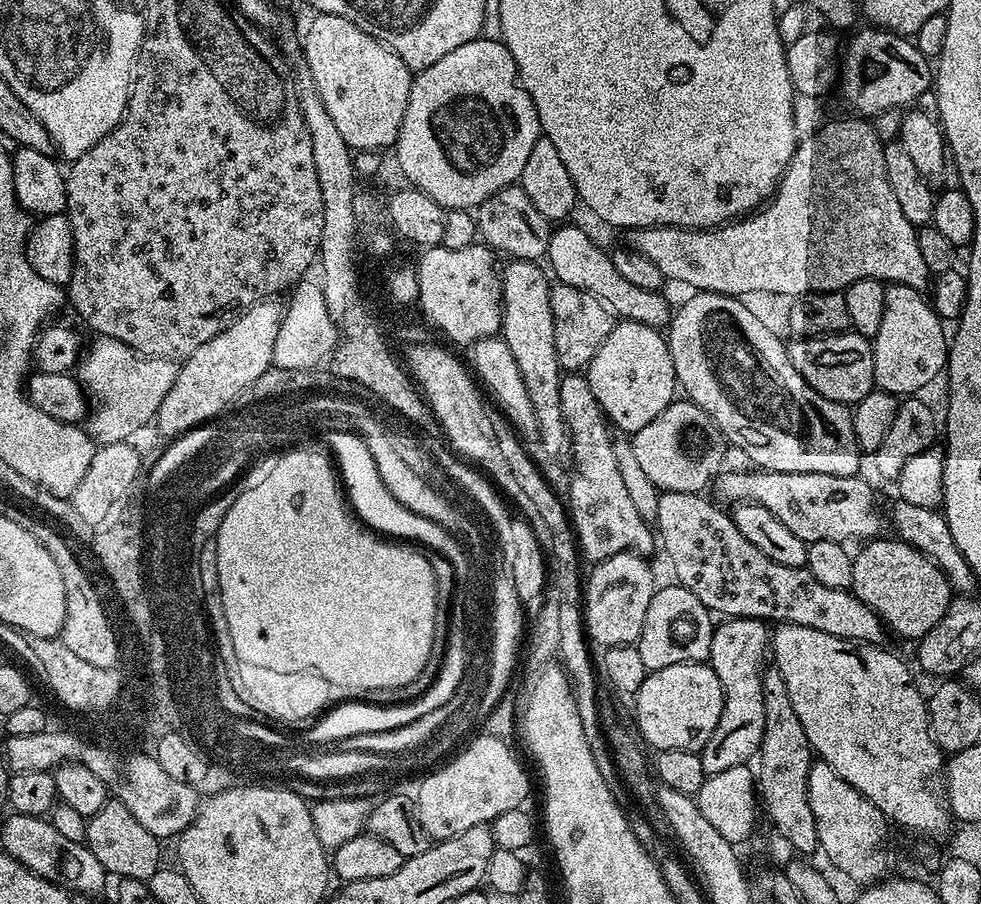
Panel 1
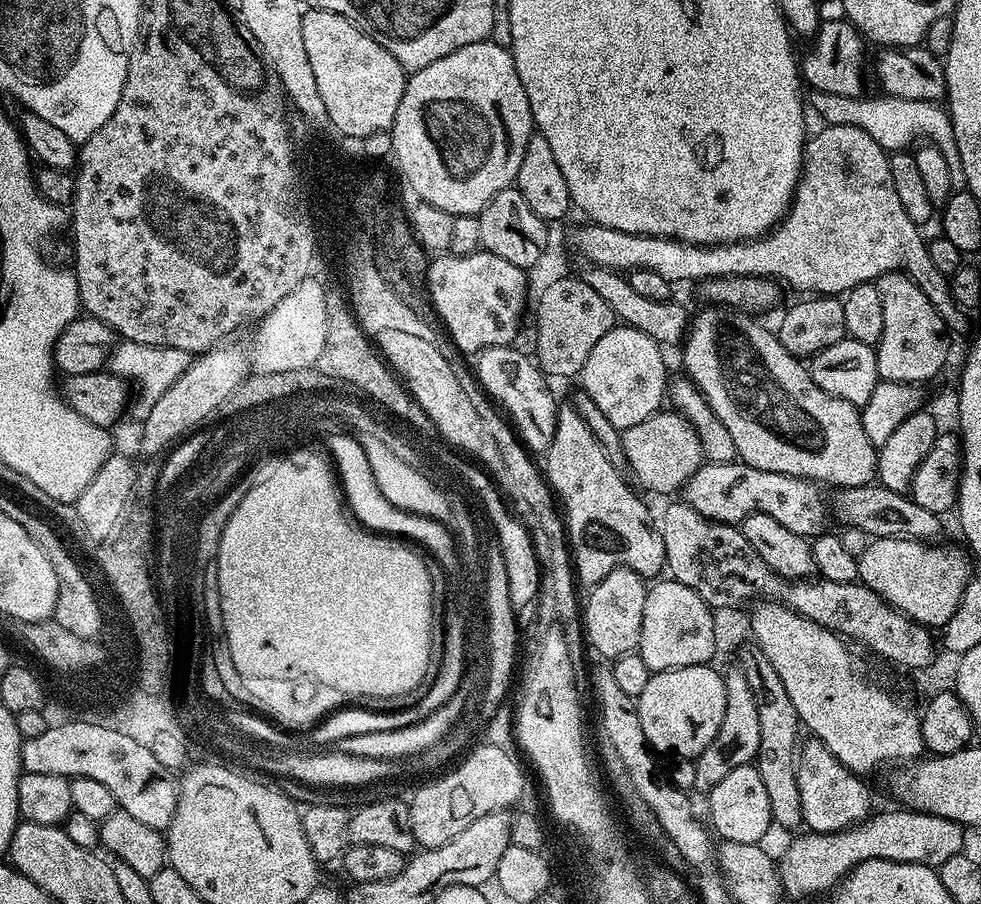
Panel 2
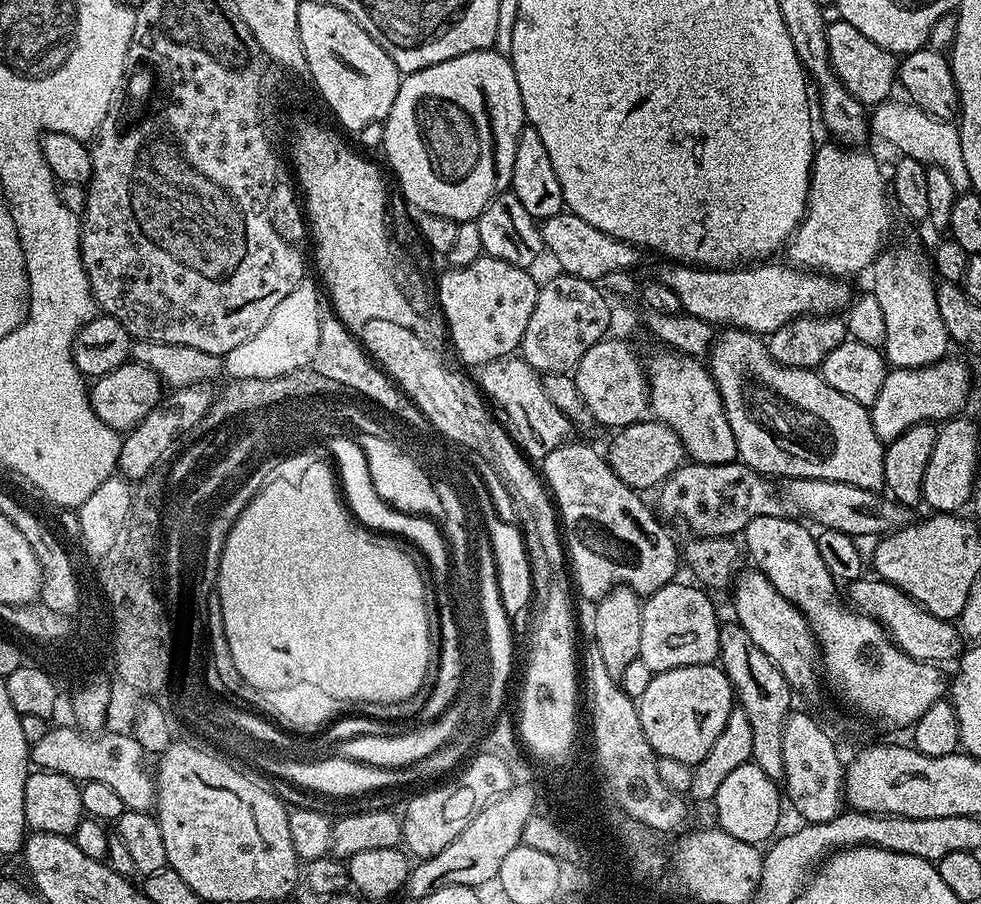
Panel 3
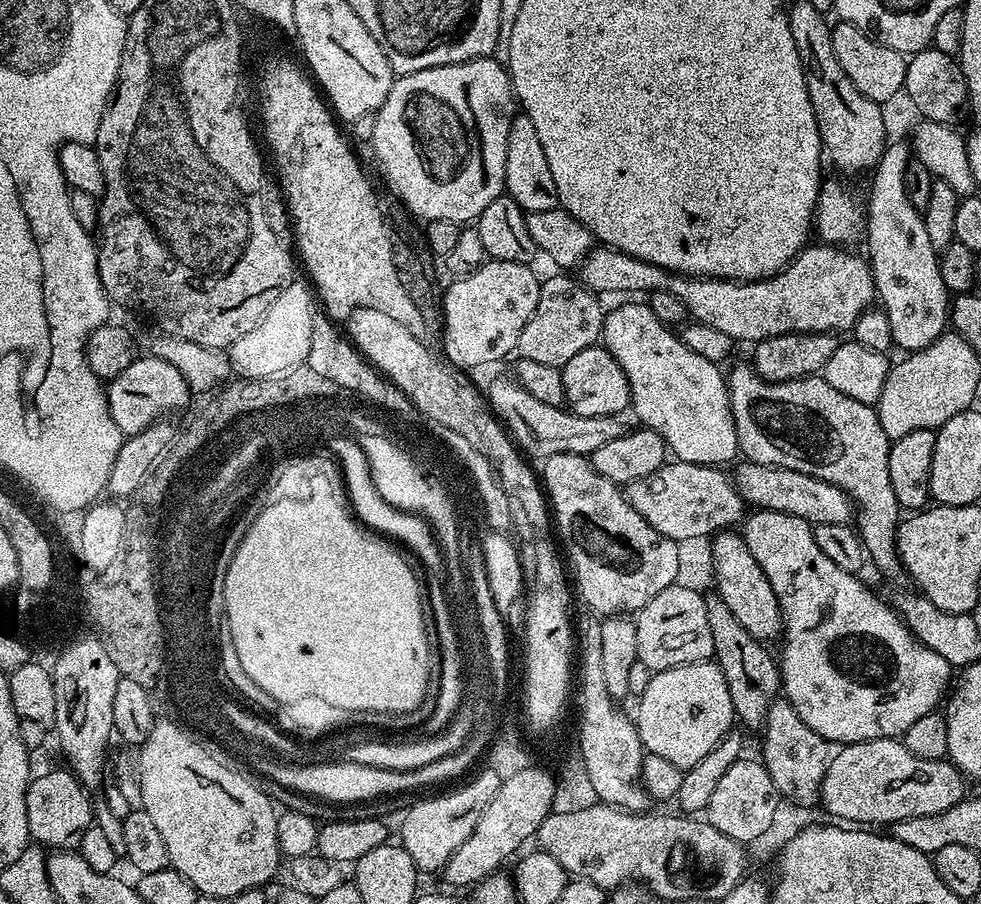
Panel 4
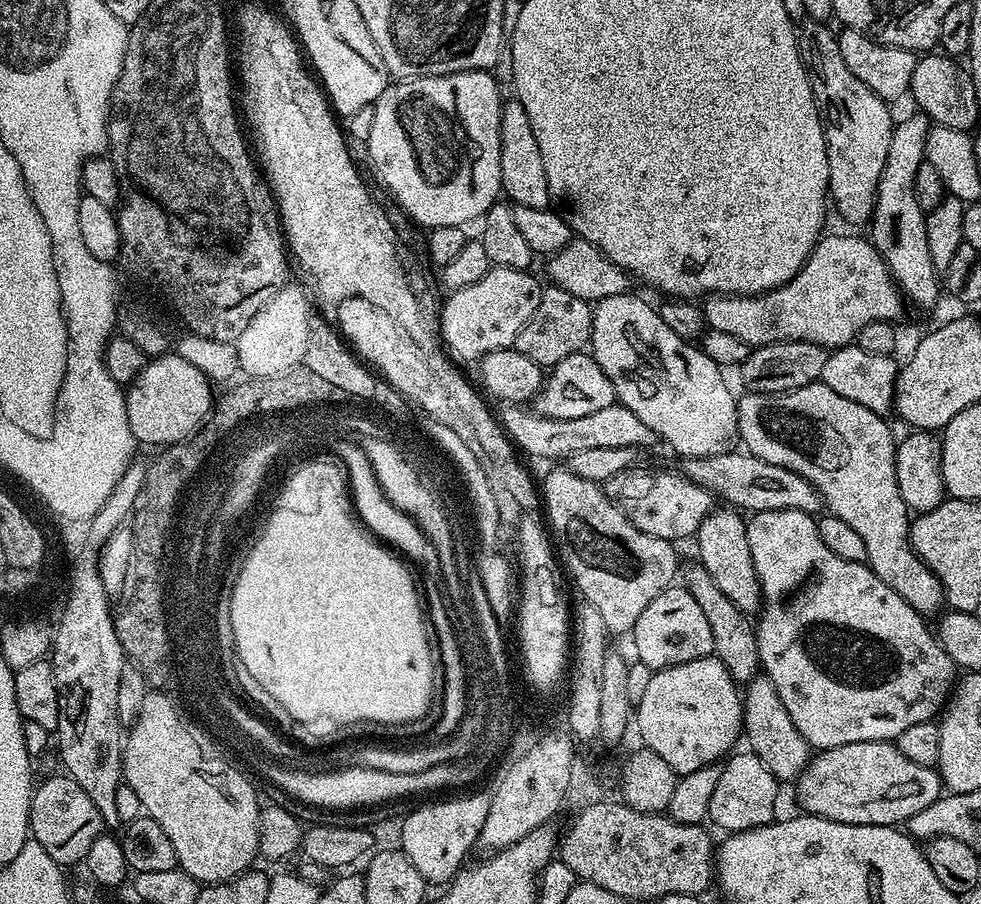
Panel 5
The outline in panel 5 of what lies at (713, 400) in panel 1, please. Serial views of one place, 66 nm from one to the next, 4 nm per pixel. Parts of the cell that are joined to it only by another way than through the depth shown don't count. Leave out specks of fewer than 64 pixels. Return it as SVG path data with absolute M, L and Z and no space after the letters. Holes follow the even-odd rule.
M817 382L810 386L802 386L793 392L749 392L745 391L736 401L737 408L737 430L739 432L739 443L743 445L751 456L762 458L762 462L774 462L774 466L782 466L789 468L794 474L798 474L802 478L806 478L820 492L820 499L823 507L827 509L831 515L842 518L842 522L850 522L851 528L862 538L862 542L866 545L866 562L872 569L874 574L878 574L878 578L882 578L882 582L886 582L886 586L890 586L890 590L894 590L898 594L902 594L906 598L906 602L915 612L921 614L929 614L928 612L939 613L945 607L944 588L940 585L940 580L935 574L928 569L925 564L918 558L916 551L912 549L912 544L908 541L908 530L910 527L910 510L906 506L906 502L902 502L902 494L898 494L898 478L894 474L894 462L896 461L897 437L892 437L892 428L884 421L885 417L874 410L866 410L866 406L862 406L858 402L850 402L850 398L842 398L842 394L830 390L830 386L826 386L823 382Z

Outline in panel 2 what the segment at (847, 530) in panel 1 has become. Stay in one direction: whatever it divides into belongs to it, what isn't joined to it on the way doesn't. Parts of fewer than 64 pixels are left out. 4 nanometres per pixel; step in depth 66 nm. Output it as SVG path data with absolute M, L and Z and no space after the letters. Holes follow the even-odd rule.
M705 462L698 471L684 483L683 503L698 514L719 524L743 525L750 514L770 514L774 522L782 522L786 530L805 538L825 535L830 520L830 504L824 501L824 492L815 480L802 480L798 476L787 476L781 472L758 470L743 462L713 464Z

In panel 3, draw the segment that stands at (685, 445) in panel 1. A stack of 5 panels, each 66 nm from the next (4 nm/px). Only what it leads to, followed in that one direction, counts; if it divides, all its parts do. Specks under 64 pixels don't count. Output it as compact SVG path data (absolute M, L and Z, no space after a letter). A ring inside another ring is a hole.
M658 419L638 420L635 424L619 429L613 436L616 437L613 438L608 452L606 451L608 465L614 470L614 474L618 474L618 478L622 478L622 482L626 482L626 486L631 488L655 489L685 463L683 442L679 440L678 434L674 434L674 430L670 430L670 426L666 426Z

